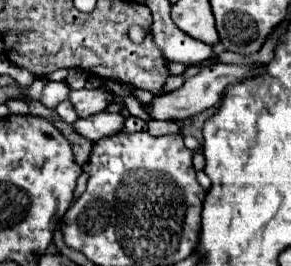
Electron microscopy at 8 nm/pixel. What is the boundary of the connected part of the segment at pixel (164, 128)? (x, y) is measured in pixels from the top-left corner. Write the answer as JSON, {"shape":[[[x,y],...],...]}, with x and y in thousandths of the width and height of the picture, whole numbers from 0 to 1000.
{"shape":[[[519,451],[505,459],[512,466],[512,504],[519,511],[560,511],[560,504],[588,504],[588,496],[615,496],[615,474],[608,459],[540,459],[540,451]]]}

